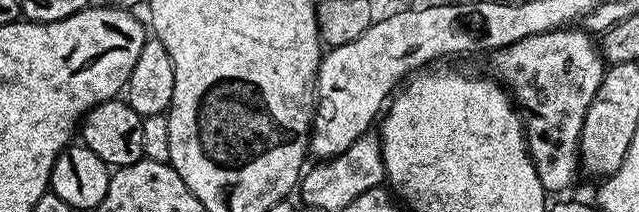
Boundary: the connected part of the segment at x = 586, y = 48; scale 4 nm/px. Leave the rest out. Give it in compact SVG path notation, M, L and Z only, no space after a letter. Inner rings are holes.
M581 27L536 33L527 39L519 39L514 45L495 49L491 54L494 71L501 73L500 84L511 90L512 100L524 110L525 144L529 146L529 157L535 163L539 183L543 183L549 195L564 194L561 192L577 181L577 169L579 173L582 164L583 123L607 68L594 38L592 41L577 28Z

